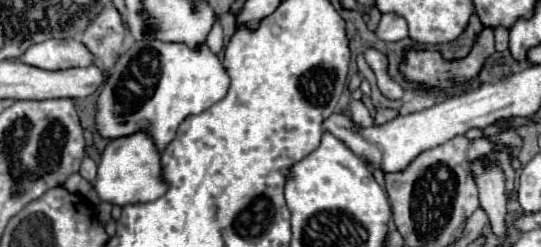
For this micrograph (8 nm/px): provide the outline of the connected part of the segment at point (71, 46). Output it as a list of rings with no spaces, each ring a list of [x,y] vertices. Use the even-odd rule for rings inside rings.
[[[49,39],[45,43],[29,47],[21,61],[39,69],[71,69],[71,67],[89,67],[95,63],[95,57],[87,53],[87,47],[75,39]]]

